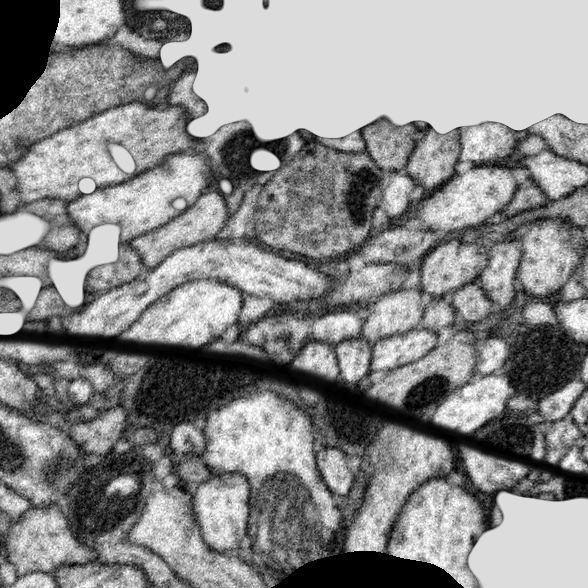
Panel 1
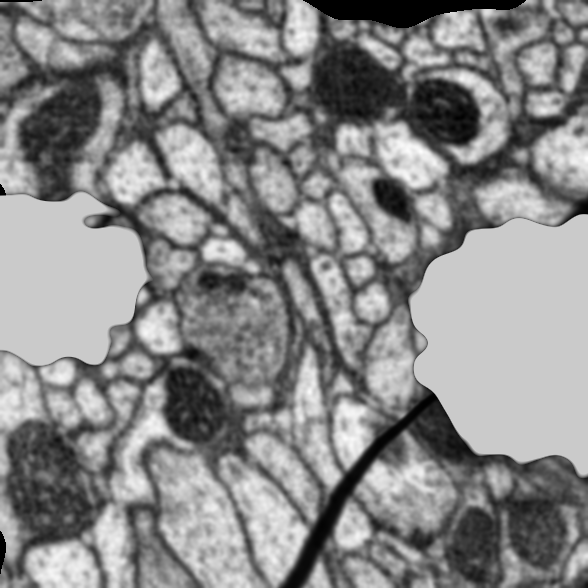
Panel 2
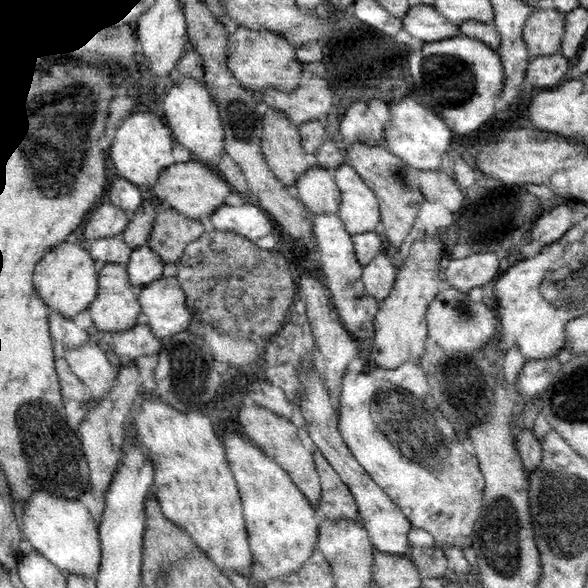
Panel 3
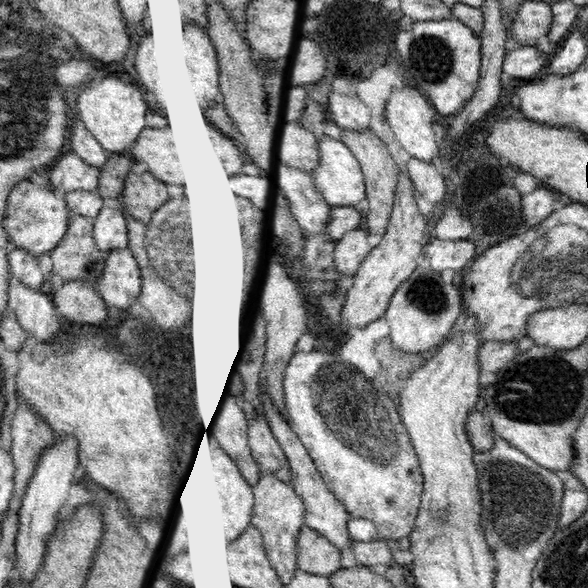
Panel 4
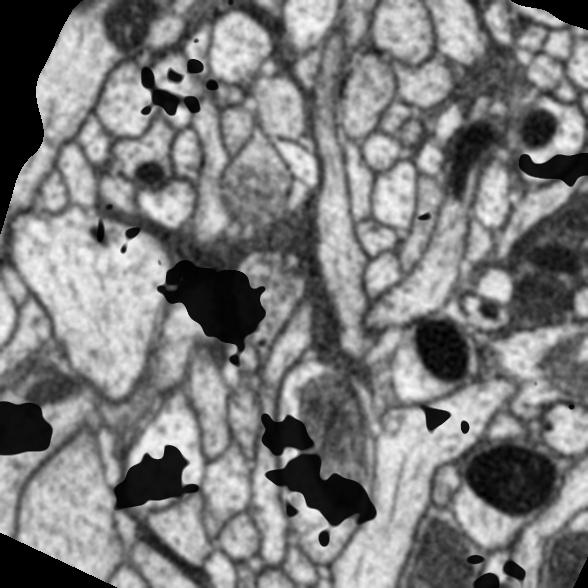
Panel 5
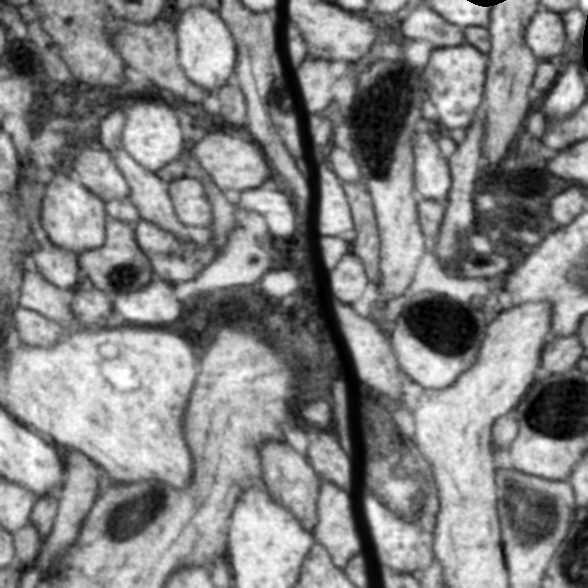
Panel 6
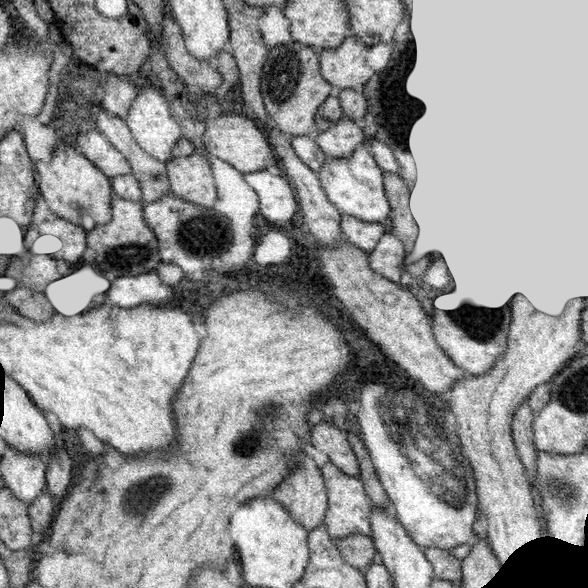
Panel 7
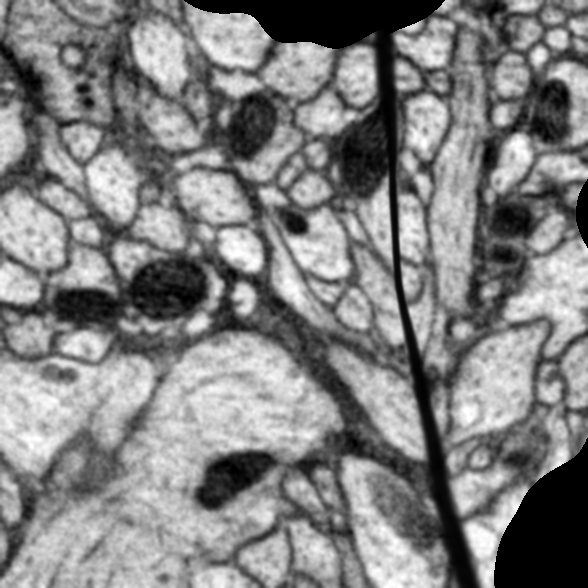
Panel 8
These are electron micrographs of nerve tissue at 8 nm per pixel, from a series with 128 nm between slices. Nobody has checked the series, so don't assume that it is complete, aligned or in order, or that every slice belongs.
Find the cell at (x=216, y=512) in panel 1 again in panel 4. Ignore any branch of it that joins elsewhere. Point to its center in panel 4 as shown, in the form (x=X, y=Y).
(x=567, y=327)

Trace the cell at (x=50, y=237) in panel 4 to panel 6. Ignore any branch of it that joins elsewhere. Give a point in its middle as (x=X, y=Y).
(x=74, y=218)

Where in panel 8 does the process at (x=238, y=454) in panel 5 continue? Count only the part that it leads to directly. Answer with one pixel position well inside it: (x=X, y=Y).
(x=315, y=555)

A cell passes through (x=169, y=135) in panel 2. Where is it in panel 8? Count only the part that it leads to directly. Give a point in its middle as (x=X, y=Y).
(x=158, y=48)

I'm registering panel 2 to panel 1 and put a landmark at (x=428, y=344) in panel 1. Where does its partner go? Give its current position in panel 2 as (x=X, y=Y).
(x=338, y=195)

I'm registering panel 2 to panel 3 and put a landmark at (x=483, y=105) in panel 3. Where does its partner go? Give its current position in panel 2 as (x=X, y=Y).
(x=488, y=139)

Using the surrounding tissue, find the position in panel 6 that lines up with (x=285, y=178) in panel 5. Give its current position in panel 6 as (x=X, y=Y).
(x=253, y=227)

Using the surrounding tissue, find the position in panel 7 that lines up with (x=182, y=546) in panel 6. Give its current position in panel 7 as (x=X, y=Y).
(x=189, y=530)

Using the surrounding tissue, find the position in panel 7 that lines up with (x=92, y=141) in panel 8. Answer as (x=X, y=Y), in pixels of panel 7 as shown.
(x=132, y=87)

